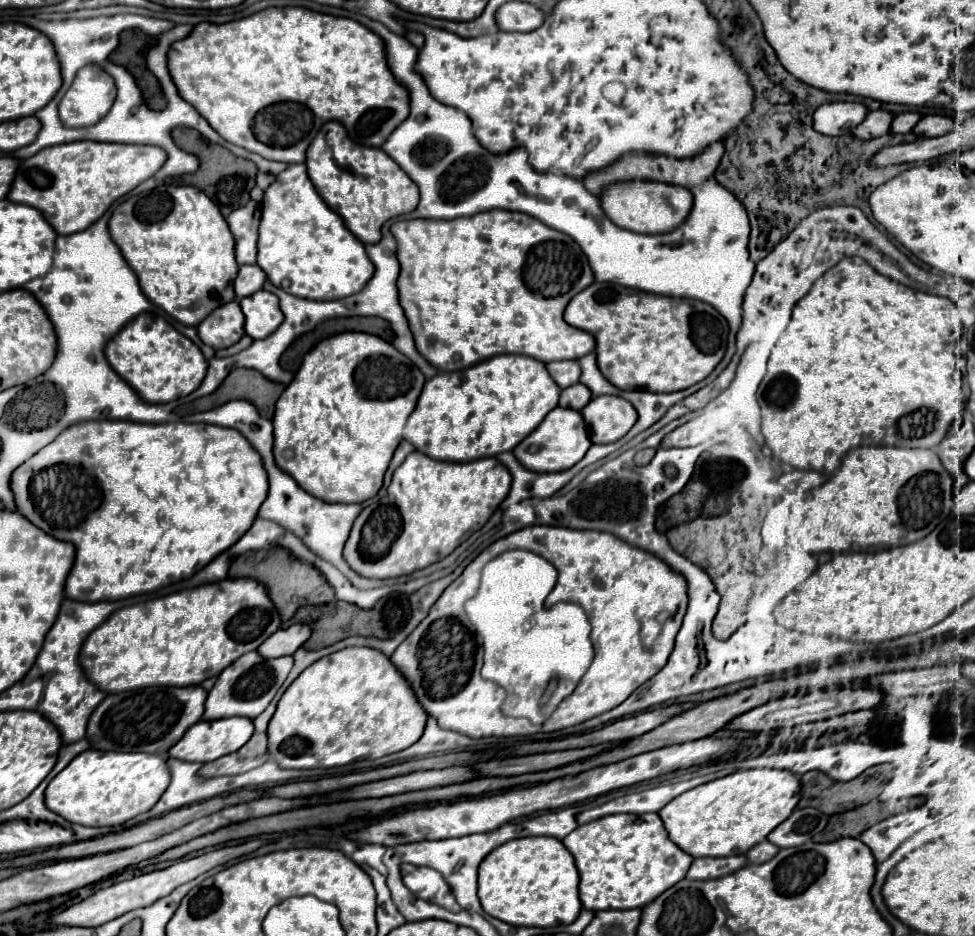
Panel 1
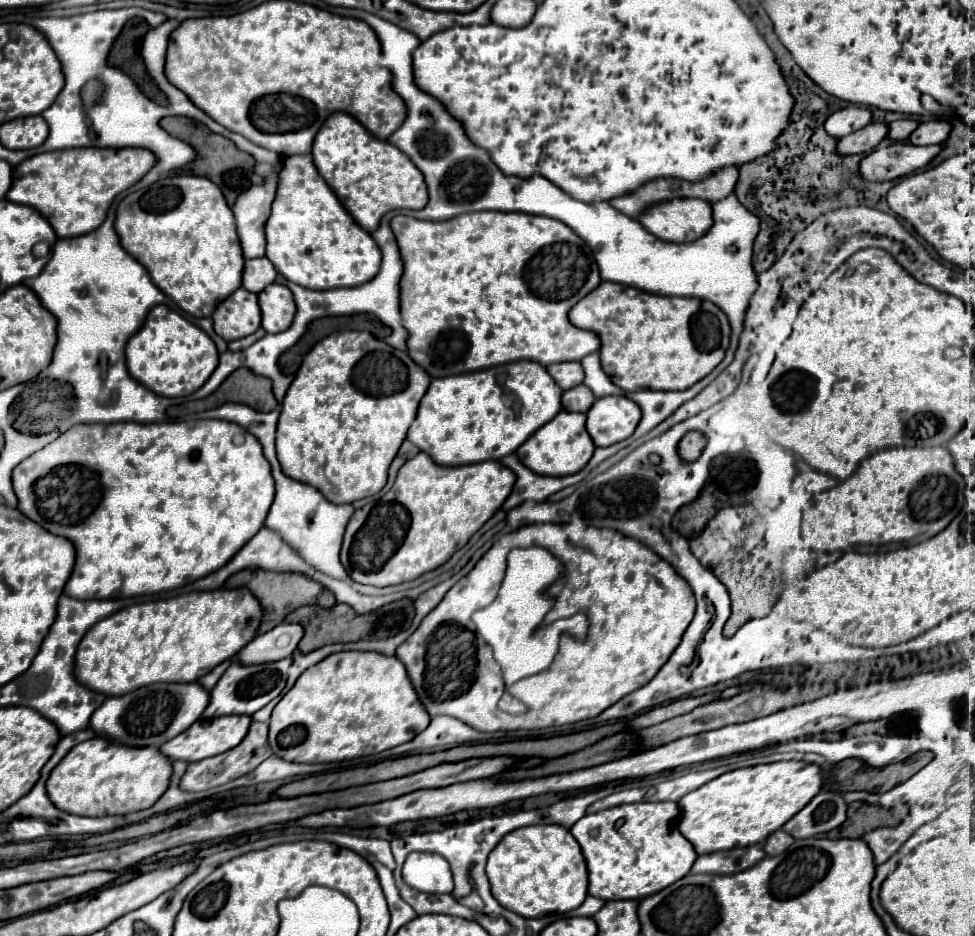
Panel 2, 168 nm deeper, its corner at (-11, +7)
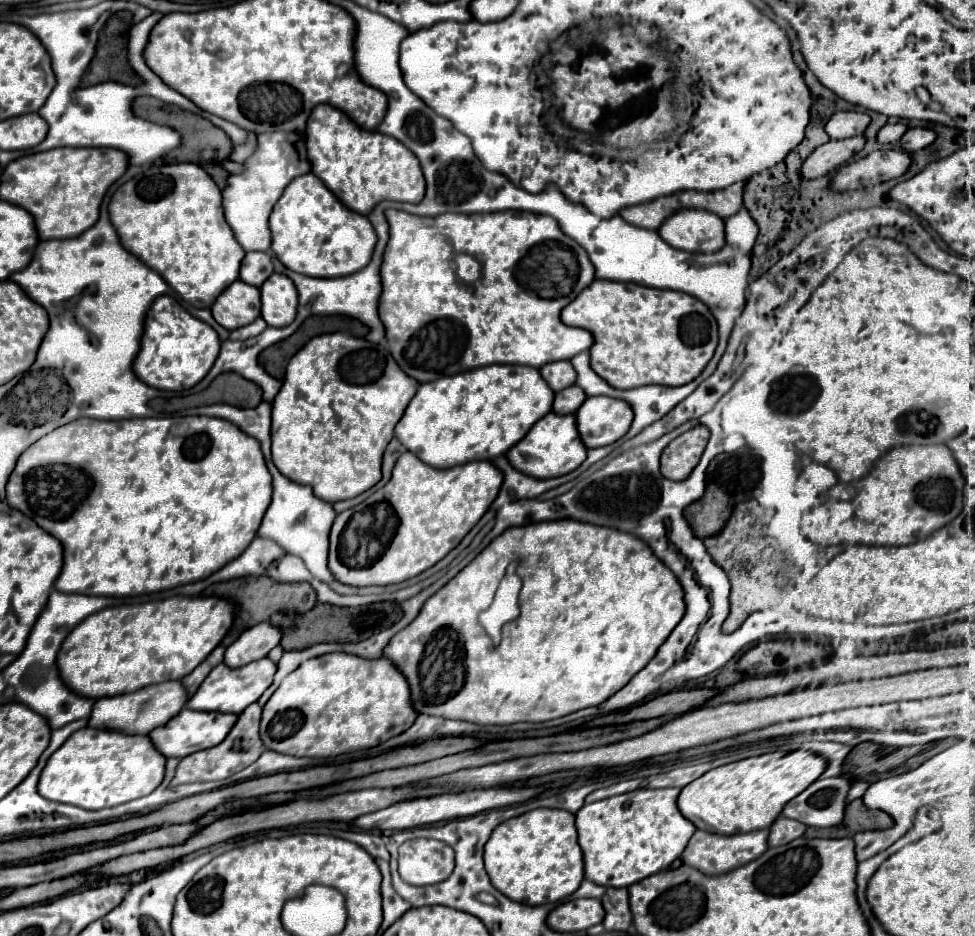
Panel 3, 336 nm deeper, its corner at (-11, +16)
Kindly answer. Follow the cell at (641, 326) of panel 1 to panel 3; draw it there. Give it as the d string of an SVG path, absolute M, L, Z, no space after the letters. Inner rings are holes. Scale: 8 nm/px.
M594 280L578 294L574 302L570 302L562 310L560 318L566 326L584 328L594 336L594 344L590 348L590 366L602 380L620 390L648 384L682 386L686 382L692 382L708 364L718 344L716 320L700 300L684 292L646 288L640 284Z

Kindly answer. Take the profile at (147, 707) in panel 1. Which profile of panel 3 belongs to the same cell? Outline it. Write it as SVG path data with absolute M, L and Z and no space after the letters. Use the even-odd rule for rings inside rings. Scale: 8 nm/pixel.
M162 682L154 686L146 686L138 692L130 694L120 694L112 698L98 698L94 702L92 714L90 714L90 728L100 728L100 730L116 730L124 734L148 734L152 728L158 728L166 724L172 716L176 716L184 704L186 704L186 690L182 682Z

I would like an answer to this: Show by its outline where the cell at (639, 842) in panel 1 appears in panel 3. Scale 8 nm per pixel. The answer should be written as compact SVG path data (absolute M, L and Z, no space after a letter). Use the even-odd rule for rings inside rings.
M640 788L584 804L576 812L578 844L584 854L584 878L606 888L628 888L630 884L666 870L686 848L696 830L676 806L678 792L678 788ZM624 802L630 802L630 806L622 808Z

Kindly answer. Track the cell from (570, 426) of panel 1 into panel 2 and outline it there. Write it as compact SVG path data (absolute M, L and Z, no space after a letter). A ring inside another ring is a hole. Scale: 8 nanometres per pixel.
M560 411L552 421L548 421L548 425L540 427L524 445L520 445L516 453L528 469L540 475L562 477L562 475L572 475L580 471L590 461L594 449L596 447L592 445L592 439L588 437L588 431L584 429L584 413Z

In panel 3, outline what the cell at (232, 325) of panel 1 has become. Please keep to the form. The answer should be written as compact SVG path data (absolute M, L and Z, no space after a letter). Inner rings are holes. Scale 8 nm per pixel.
M236 280L212 304L214 320L226 328L236 330L260 316L260 290Z

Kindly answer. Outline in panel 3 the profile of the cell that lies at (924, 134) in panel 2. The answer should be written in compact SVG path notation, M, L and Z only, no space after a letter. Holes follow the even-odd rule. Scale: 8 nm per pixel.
M910 128L900 138L900 146L904 152L916 152L916 150L930 146L934 142L934 138L936 138L936 134L928 128Z

